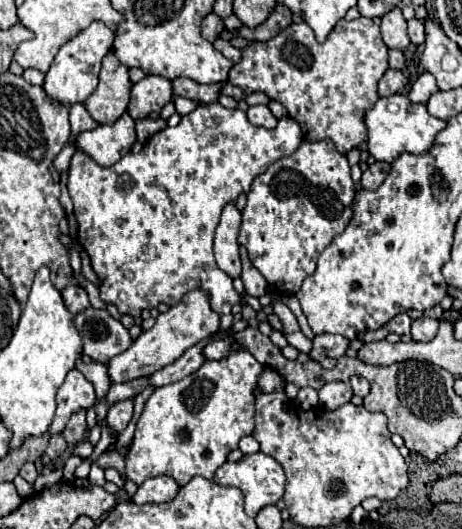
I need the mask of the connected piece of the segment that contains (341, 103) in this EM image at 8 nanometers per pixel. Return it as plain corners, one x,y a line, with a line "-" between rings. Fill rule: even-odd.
359,17
355,21
341,19
333,27
325,43
315,41
315,35
307,23
297,23
297,25
293,23
287,29
283,29
277,37
273,37
271,41
249,43
241,53
243,53
241,61
229,73
229,83
241,87
245,93
261,91
269,99
279,101
287,109
289,117
301,125
303,137
307,141
331,139
337,151
345,155
353,147
357,147
361,141
367,139
363,115
379,99
377,83
383,77
383,73
389,69
387,45
381,39
379,27
371,19
367,17

